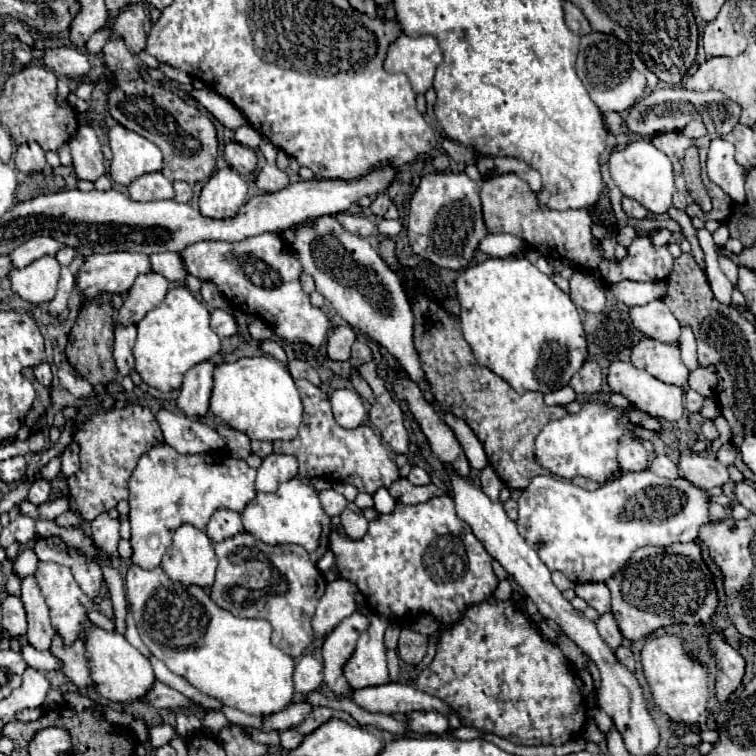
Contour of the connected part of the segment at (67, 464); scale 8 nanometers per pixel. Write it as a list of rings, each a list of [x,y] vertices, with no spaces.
[[[72,440],[72,444],[68,444],[66,450],[62,452],[60,460],[62,460],[62,472],[64,472],[64,476],[74,476],[74,472],[80,468],[78,452],[80,452],[80,446],[76,444],[76,440]]]

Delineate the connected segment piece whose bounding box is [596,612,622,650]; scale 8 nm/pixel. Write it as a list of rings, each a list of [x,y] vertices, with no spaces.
[[[612,612],[602,614],[602,616],[598,618],[596,626],[598,626],[600,636],[616,650],[616,648],[620,646],[620,642],[622,642],[622,634],[620,634],[620,630],[618,630],[618,624],[616,624],[616,618],[612,616]]]

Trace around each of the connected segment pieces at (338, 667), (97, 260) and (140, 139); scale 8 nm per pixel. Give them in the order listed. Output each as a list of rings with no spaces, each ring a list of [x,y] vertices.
[[[354,612],[346,620],[342,620],[324,640],[322,656],[324,656],[324,684],[336,696],[348,696],[350,686],[344,678],[342,666],[352,656],[358,636],[368,628],[370,616],[362,612]]]
[[[112,252],[112,254],[92,254],[80,268],[78,288],[86,298],[94,298],[100,292],[126,294],[138,274],[152,272],[148,254],[132,252]]]
[[[114,124],[108,130],[108,144],[114,154],[108,176],[116,184],[128,186],[142,174],[162,170],[160,148],[144,136],[124,128],[122,124]]]

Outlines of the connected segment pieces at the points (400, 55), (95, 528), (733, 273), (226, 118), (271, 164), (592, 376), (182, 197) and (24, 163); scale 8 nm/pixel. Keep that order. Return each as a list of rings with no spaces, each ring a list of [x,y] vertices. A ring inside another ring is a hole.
[[[400,34],[390,46],[384,60],[386,72],[404,72],[416,94],[424,94],[434,80],[436,66],[442,62],[442,50],[434,36],[410,38]]]
[[[100,514],[90,524],[92,540],[98,548],[102,548],[108,556],[118,556],[118,540],[120,540],[120,522],[112,520],[108,514]]]
[[[718,254],[718,262],[720,262],[720,268],[722,272],[730,278],[730,282],[736,286],[736,280],[738,280],[738,266],[728,258],[728,256],[722,256]]]
[[[202,88],[202,90],[192,90],[190,96],[198,100],[222,126],[230,130],[238,130],[246,120],[240,114],[240,110],[224,96],[216,94],[212,88]]]
[[[264,138],[260,144],[260,150],[266,156],[266,166],[256,174],[256,186],[262,192],[278,192],[278,190],[286,188],[290,184],[290,180],[288,180],[286,172],[276,168],[276,152],[278,152],[276,146],[268,138]]]
[[[586,362],[580,372],[576,372],[576,376],[572,376],[570,380],[570,388],[576,392],[576,394],[596,394],[600,390],[600,384],[602,384],[602,370],[596,362]]]
[[[176,182],[174,184],[174,190],[176,190],[176,202],[188,202],[192,198],[192,186],[188,182]]]
[[[28,142],[28,144],[18,146],[18,150],[14,154],[14,162],[16,162],[16,168],[26,172],[26,174],[42,172],[46,168],[44,150],[36,142]]]

